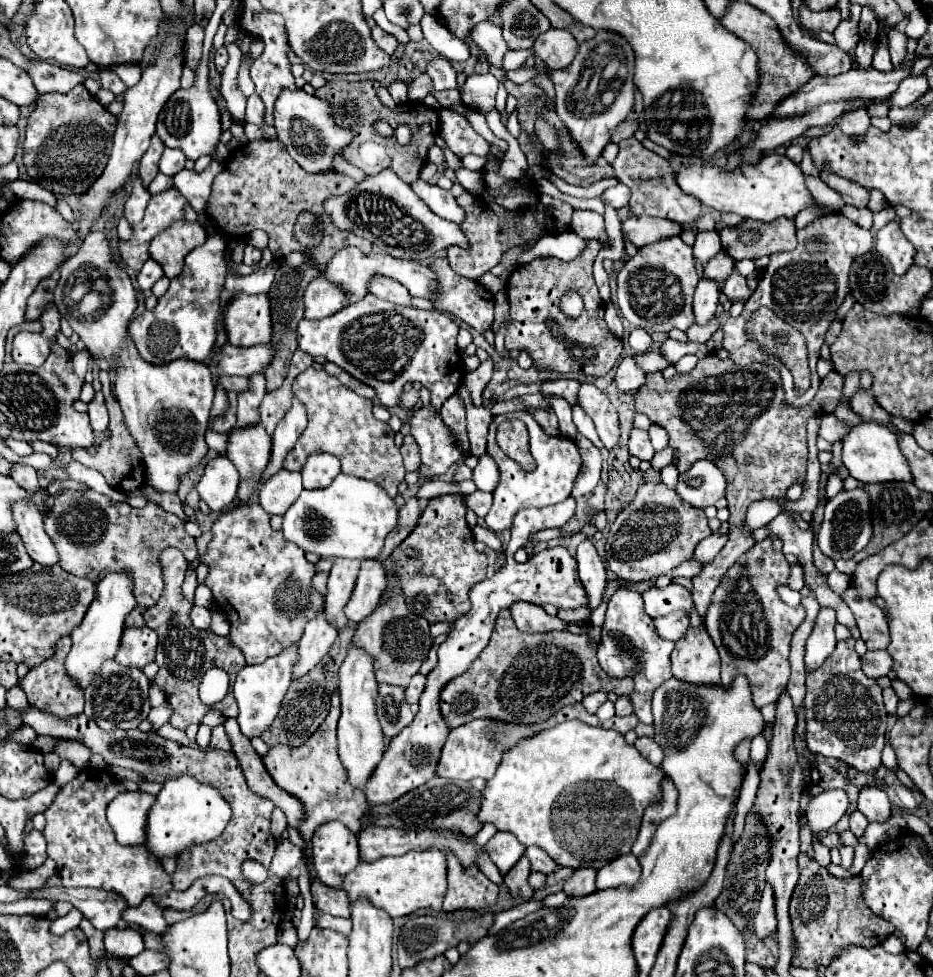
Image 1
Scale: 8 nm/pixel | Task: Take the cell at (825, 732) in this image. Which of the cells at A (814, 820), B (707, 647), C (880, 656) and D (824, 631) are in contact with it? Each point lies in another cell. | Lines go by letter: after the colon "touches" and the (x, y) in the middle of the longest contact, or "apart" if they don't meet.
A: apart
B: apart
C: touches (864, 672)
D: touches (824, 660)

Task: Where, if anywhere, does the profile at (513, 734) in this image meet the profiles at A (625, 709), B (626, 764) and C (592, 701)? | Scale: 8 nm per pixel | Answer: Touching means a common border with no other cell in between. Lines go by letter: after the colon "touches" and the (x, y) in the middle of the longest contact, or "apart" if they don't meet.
A: touches (624, 716)
B: touches (551, 727)
C: touches (586, 710)

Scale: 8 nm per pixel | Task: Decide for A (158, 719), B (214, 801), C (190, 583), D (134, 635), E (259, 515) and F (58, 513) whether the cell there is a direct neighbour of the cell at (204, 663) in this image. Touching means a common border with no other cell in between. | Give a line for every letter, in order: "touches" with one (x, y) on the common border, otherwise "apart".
A: touches (172, 708)
B: apart
C: touches (182, 584)
D: touches (157, 639)
E: touches (237, 648)
F: touches (161, 570)

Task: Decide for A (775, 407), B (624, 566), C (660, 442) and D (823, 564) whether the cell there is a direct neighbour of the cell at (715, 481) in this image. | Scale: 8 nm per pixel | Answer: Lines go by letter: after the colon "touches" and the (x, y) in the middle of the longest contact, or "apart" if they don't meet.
A: touches (718, 465)
B: touches (686, 501)
C: apart
D: apart

